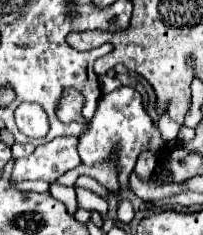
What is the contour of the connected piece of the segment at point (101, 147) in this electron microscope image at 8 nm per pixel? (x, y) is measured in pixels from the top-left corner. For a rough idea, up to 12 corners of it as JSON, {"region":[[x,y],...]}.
{"region":[[133,88],[105,94],[79,138],[93,166],[119,144],[119,182],[163,140]]}

